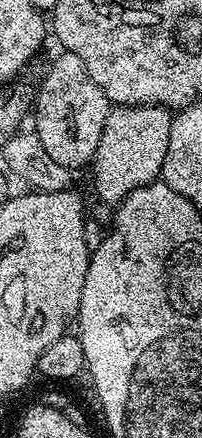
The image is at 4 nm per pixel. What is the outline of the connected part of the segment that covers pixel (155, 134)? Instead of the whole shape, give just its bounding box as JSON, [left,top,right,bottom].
[91,104,174,206]

